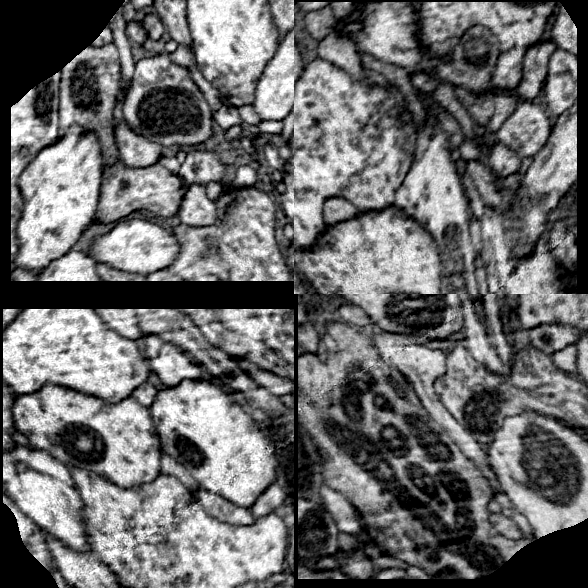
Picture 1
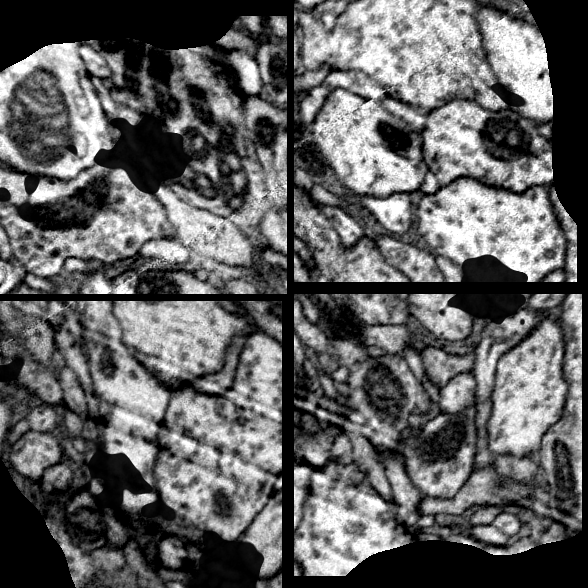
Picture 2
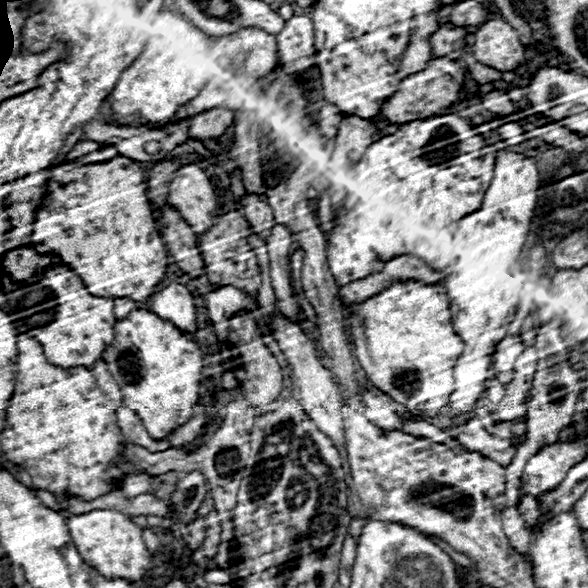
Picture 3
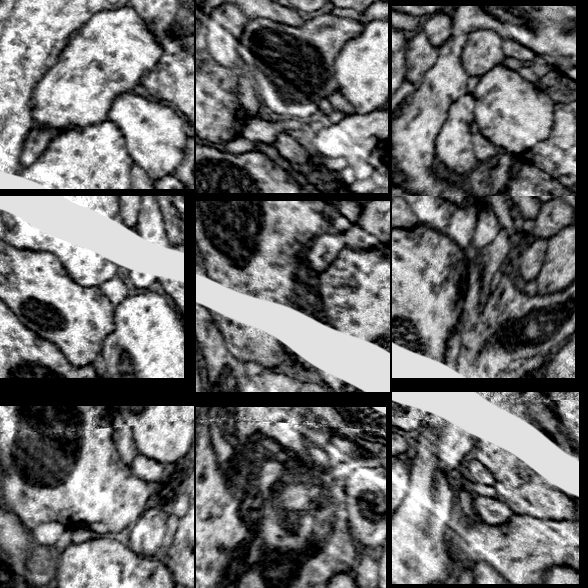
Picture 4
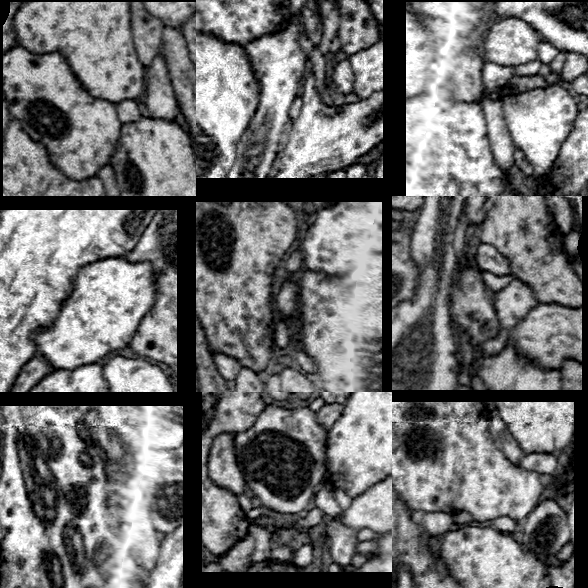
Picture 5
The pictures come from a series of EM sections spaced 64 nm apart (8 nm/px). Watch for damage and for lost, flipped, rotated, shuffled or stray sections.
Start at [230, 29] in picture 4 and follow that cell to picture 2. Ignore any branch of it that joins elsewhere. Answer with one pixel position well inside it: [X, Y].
[457, 391]

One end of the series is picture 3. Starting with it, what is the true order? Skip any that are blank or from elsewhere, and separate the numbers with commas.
3, 2, 1, 5, 4

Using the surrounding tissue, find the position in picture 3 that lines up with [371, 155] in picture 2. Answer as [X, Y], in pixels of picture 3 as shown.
[161, 361]

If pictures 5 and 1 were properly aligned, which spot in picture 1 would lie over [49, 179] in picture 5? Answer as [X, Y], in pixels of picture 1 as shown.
[131, 497]

